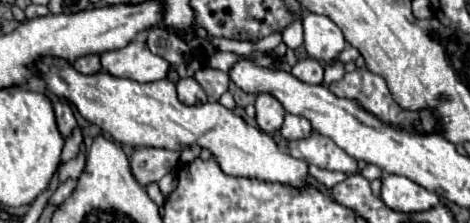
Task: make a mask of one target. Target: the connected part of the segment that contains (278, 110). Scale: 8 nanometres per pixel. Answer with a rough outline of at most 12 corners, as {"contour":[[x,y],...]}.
{"contour":[[268,93],[256,97],[256,123],[274,133],[284,107]]}

